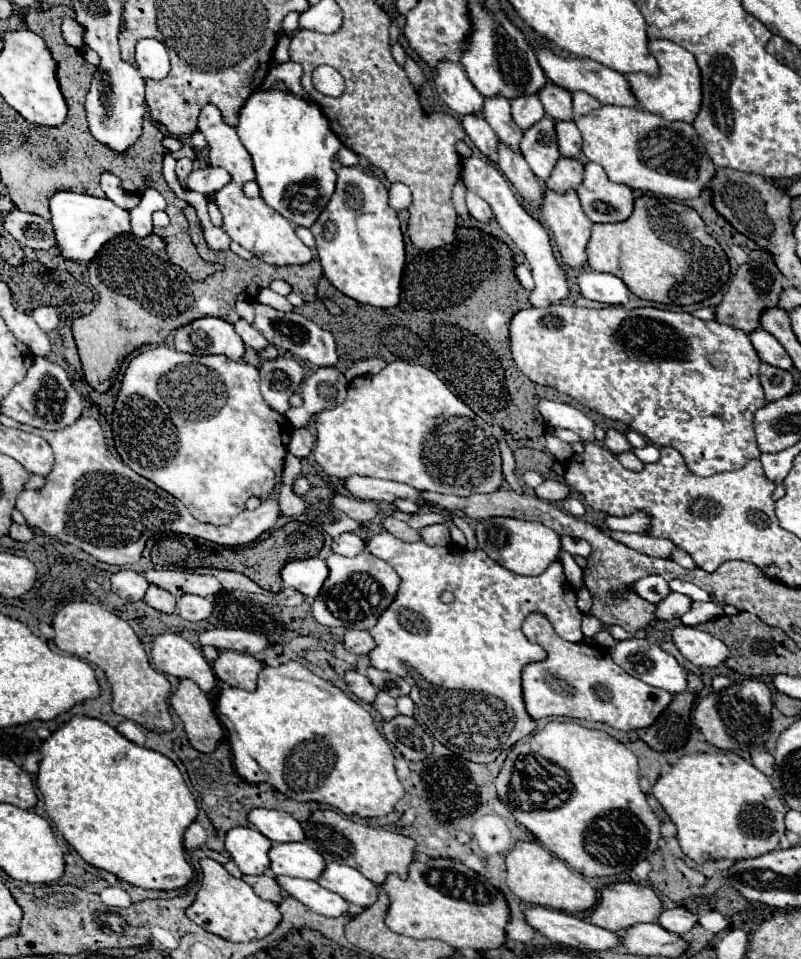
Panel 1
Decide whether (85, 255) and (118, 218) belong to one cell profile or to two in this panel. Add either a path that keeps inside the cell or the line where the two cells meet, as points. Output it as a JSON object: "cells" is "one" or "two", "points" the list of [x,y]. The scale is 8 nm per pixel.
{"cells":"one","points":[[102,234]]}

